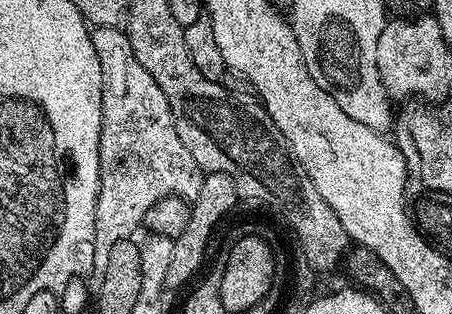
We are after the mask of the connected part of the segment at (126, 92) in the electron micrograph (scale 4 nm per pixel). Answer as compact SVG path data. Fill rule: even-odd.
M94 27L91 28L92 44L94 45L94 53L98 53L98 61L102 65L102 133L100 134L100 188L98 189L98 201L96 202L96 220L94 221L94 272L103 273L106 269L106 257L108 251L114 249L114 245L118 245L118 241L129 238L133 233L132 230L143 224L146 217L146 211L150 209L159 199L166 198L168 195L179 195L187 201L191 201L198 197L198 189L202 189L202 181L205 172L194 161L194 157L190 157L190 149L186 149L186 145L182 145L182 137L178 137L178 129L174 125L174 117L170 105L166 101L166 93L162 93L162 89L158 89L158 81L154 81L154 77L150 77L150 73L146 73L146 69L142 69L142 65L138 65L138 57L134 57L134 49L130 49L130 41L127 34L120 27Z

